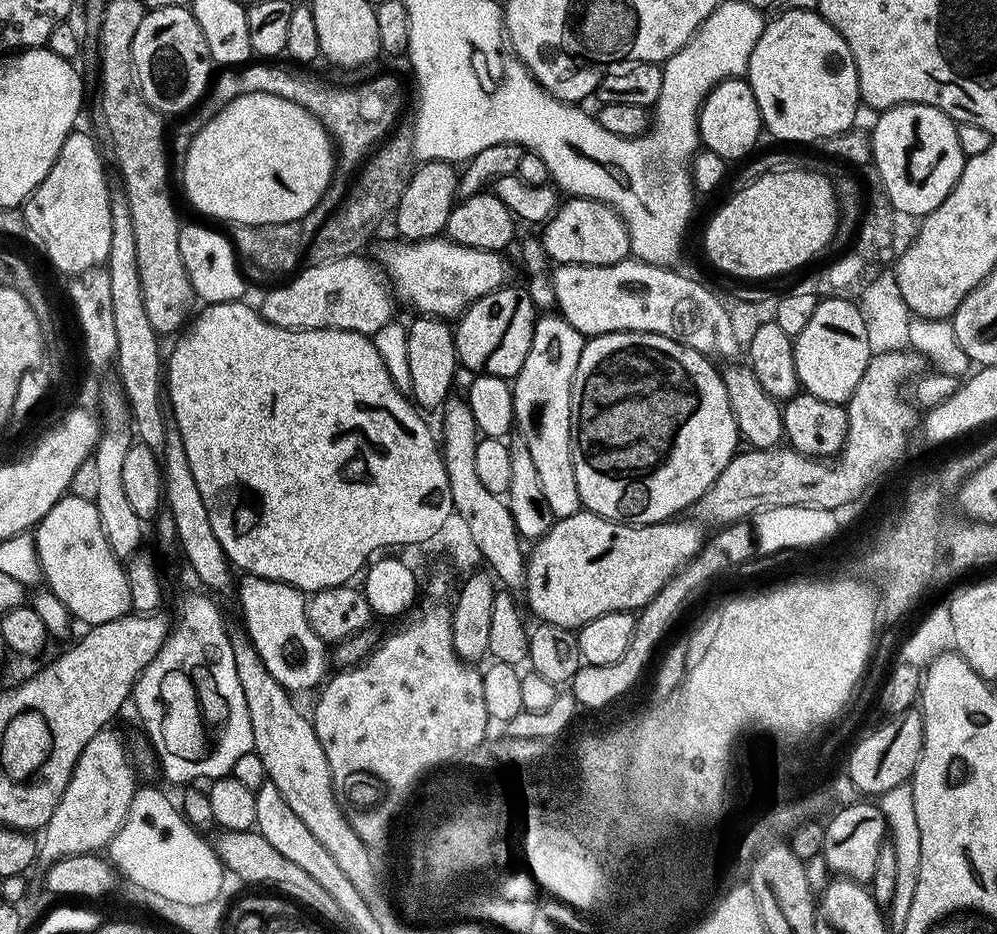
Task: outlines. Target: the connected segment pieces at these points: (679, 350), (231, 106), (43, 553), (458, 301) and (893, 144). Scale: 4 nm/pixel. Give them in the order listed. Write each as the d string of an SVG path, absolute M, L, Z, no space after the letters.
M607 332L604 336L593 336L585 343L582 358L578 358L578 370L572 383L572 409L570 410L570 434L572 435L572 461L574 462L574 482L578 482L581 505L587 511L604 516L608 520L618 520L629 524L659 524L673 519L683 510L691 509L696 500L706 494L709 486L722 474L727 463L738 452L741 443L740 431L730 410L730 398L726 398L723 375L711 359L658 334L649 332Z
M246 94L242 98L234 98L224 105L204 127L188 142L184 156L184 192L188 200L204 216L213 216L216 220L232 220L237 224L277 224L278 222L294 222L300 220L308 212L315 210L324 199L324 191L334 177L334 144L327 129L320 120L311 116L302 106L294 102L286 102L286 98L274 98L274 94Z
M66 494L52 507L50 514L46 514L46 518L42 518L36 525L34 543L46 588L65 604L79 623L81 620L84 626L91 626L102 622L114 622L114 618L129 615L132 603L130 602L128 573L122 560L111 550L93 501Z
M447 238L399 243L385 246L383 271L395 295L413 304L418 310L416 312L425 317L459 317L478 298L505 287L504 275L508 268L504 265L505 257L499 252L467 248Z
M899 104L879 113L872 128L872 160L884 183L886 194L897 213L923 218L931 214L952 192L964 169L966 159L962 146L958 146L957 125L942 110L925 104Z

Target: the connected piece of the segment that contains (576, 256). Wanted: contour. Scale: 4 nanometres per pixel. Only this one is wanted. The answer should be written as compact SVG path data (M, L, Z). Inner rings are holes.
M568 198L553 212L551 220L543 225L539 233L541 246L553 265L557 264L601 264L610 266L629 259L632 247L624 231L624 221L614 209L597 200Z

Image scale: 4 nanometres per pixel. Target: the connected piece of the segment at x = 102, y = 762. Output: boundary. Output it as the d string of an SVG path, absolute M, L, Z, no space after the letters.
M113 730L94 734L82 750L78 762L72 771L70 782L54 810L50 822L38 840L38 856L45 865L72 855L95 853L98 848L107 849L116 831L124 825L130 802L134 798L138 781L132 773L133 761L129 749L120 741L120 736Z

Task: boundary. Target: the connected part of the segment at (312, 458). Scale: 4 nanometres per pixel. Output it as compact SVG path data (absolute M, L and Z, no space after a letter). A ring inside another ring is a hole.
M231 300L225 304L207 305L203 309L205 312L191 321L190 327L179 337L181 340L173 346L172 353L166 356L166 400L172 403L170 416L182 434L186 462L190 462L194 482L198 482L202 502L206 502L206 514L210 514L214 538L218 538L222 550L228 555L229 564L233 569L240 571L241 568L241 573L281 580L311 594L355 581L355 576L357 579L365 571L369 561L385 550L396 550L399 544L424 546L432 540L446 518L454 512L444 457L438 443L431 438L416 404L390 378L371 339L360 332L333 328L279 328L264 319L255 307L244 303Z

